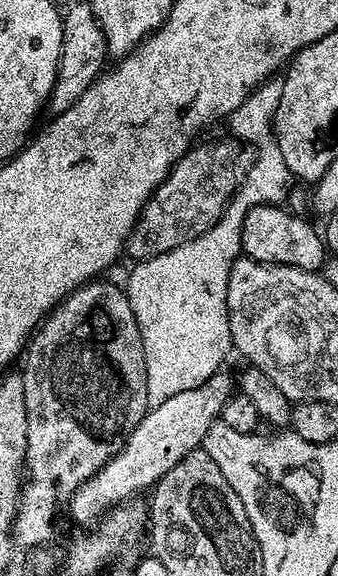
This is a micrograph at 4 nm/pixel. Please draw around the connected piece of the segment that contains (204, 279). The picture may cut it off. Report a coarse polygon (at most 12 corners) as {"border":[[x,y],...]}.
{"border":[[281,80],[236,107],[254,162],[222,218],[139,261],[124,292],[151,407],[232,353],[228,275],[252,207],[282,205]]}

